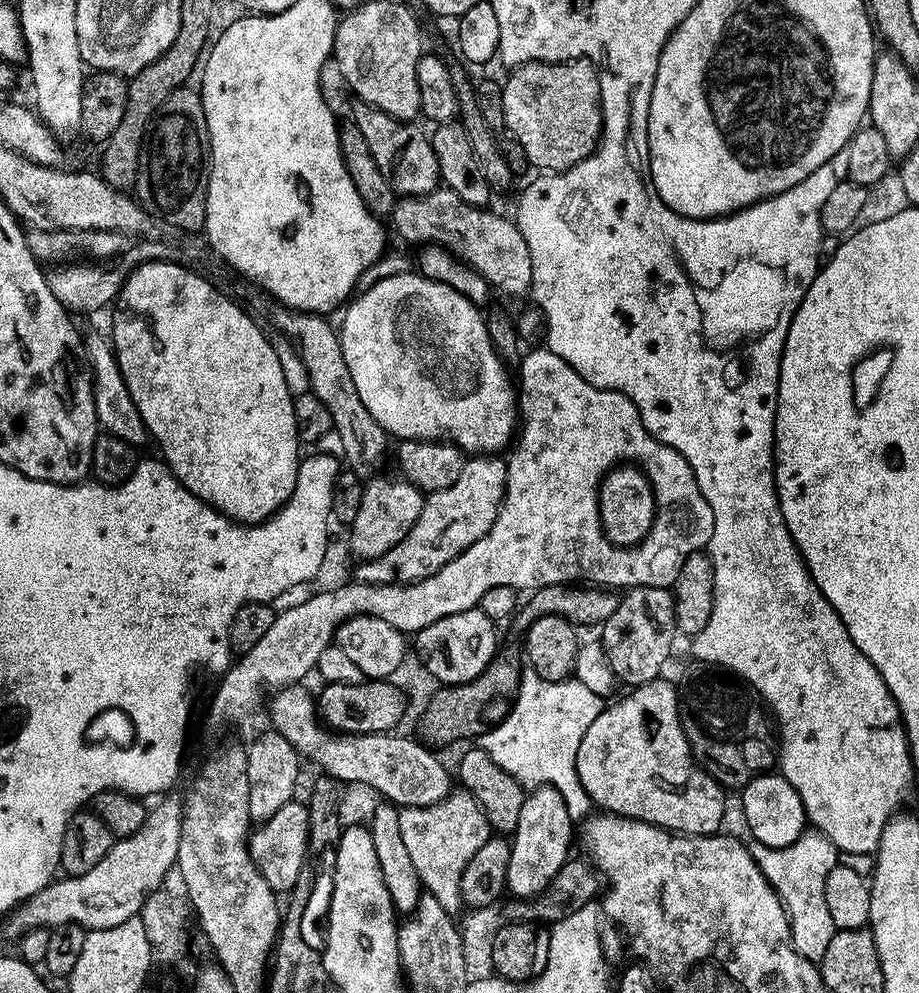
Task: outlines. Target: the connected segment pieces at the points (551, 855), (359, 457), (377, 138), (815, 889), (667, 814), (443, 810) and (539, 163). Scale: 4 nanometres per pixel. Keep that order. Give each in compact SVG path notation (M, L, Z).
M536 786L525 795L522 812L518 814L518 826L511 833L510 866L507 891L516 898L540 895L558 870L570 858L568 847L572 844L574 817L566 810L566 804L556 788Z
M277 304L272 308L272 320L277 330L291 340L298 352L301 364L304 365L310 382L309 389L330 411L333 431L341 439L342 458L345 465L347 467L349 465L360 474L369 475L376 470L374 468L386 450L388 435L363 405L362 398L355 389L335 327L333 325L331 327L327 322L329 319L319 313L296 311Z
M353 103L352 120L356 123L355 131L366 138L366 146L370 146L370 154L374 154L374 162L378 162L378 170L382 170L382 178L397 197L424 196L433 192L441 183L438 170L438 158L434 158L432 141L415 127L415 123L399 120L369 104Z
M805 830L793 842L790 850L772 848L772 860L758 860L766 862L772 872L767 876L772 887L780 896L788 912L788 918L826 918L830 910L826 910L826 896L824 886L826 874L838 863L838 853L835 846L820 832Z
M657 678L633 687L629 692L632 693L629 696L622 697L617 704L609 703L604 711L598 714L598 718L594 718L594 722L590 722L586 734L582 734L582 742L578 746L578 754L576 755L576 773L580 779L581 786L586 790L589 801L592 801L596 796L600 796L600 801L595 804L595 807L603 810L605 813L614 816L629 816L632 820L641 820L647 824L666 828L670 832L685 836L711 836L719 833L721 831L720 823L724 820L724 795L726 795L726 792L722 785L717 780L711 779L708 773L692 758L692 752L686 742L686 734L680 725L676 684L672 682L667 684L664 678Z
M452 790L437 804L400 808L398 834L402 834L410 862L414 862L414 870L418 870L423 891L438 898L438 906L442 906L442 910L450 914L461 911L464 903L458 882L462 880L462 870L490 835L486 814L482 814L476 799L469 792Z
M573 58L559 62L532 60L511 69L503 81L504 126L526 154L533 169L564 172L591 156L604 127L600 109L600 73L591 60Z

